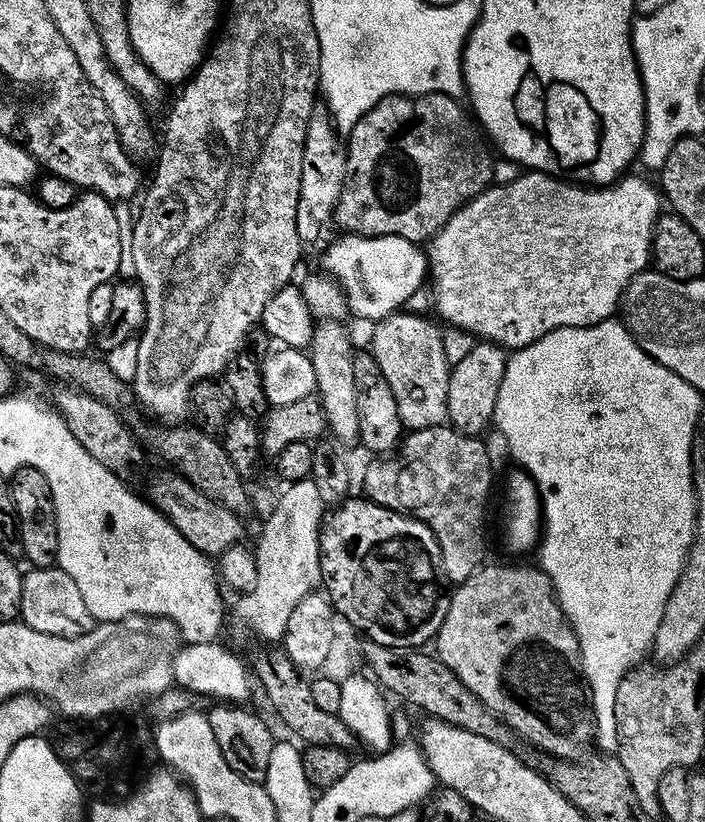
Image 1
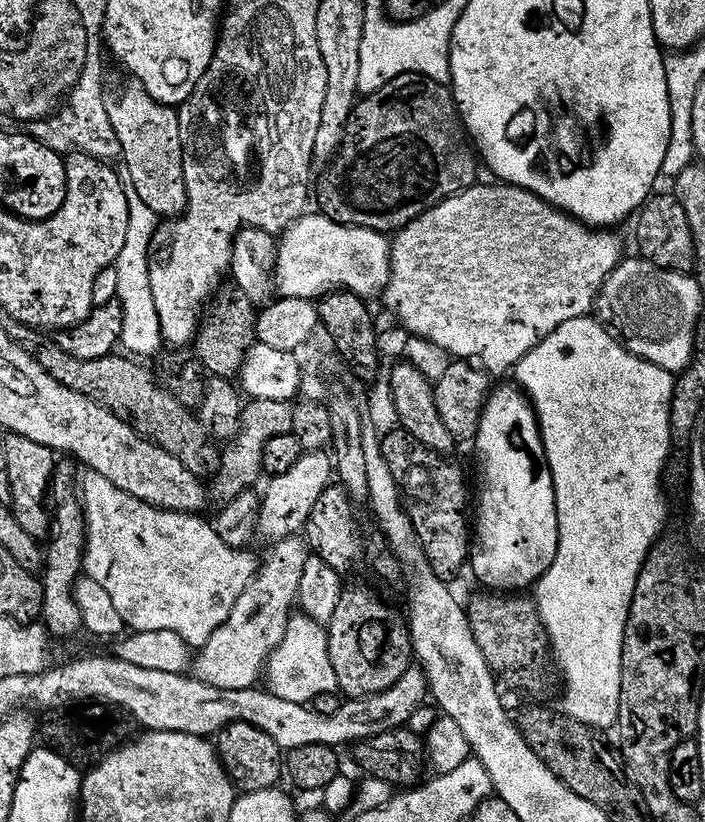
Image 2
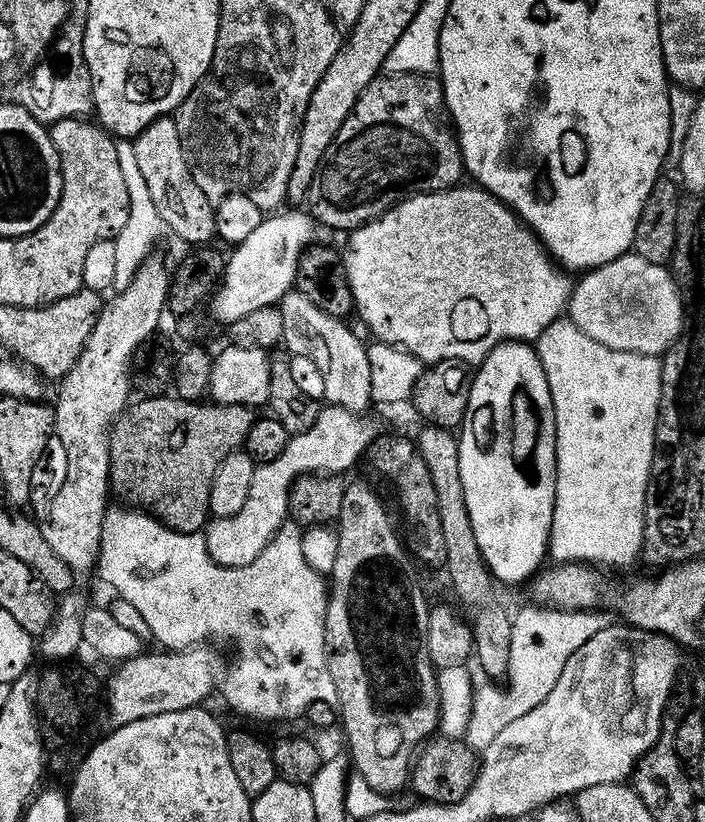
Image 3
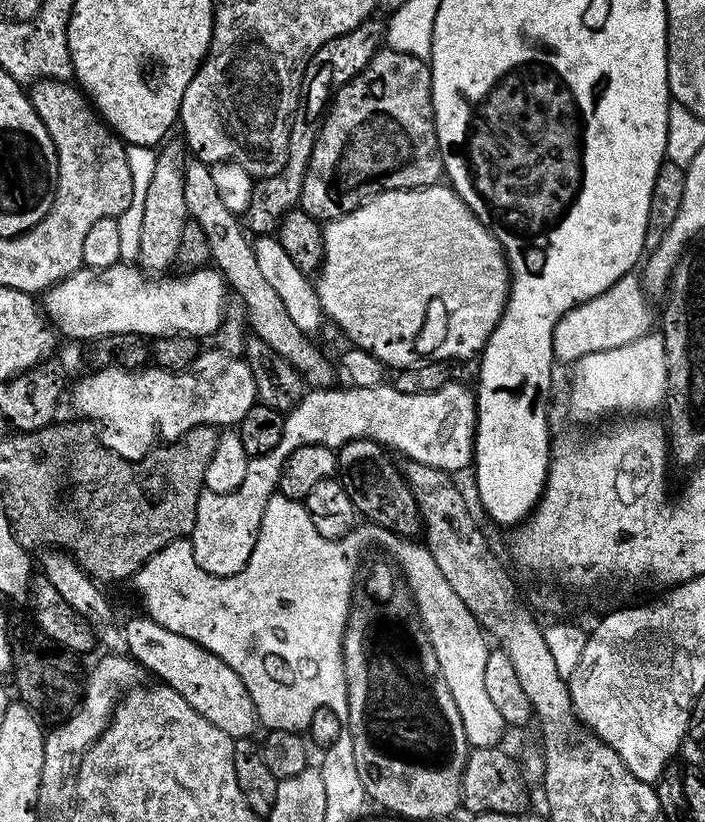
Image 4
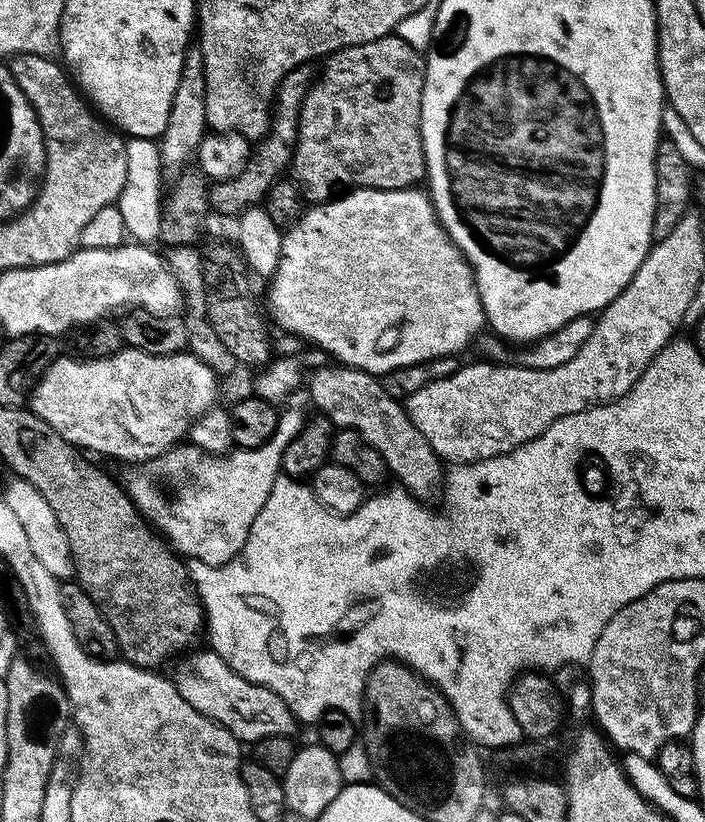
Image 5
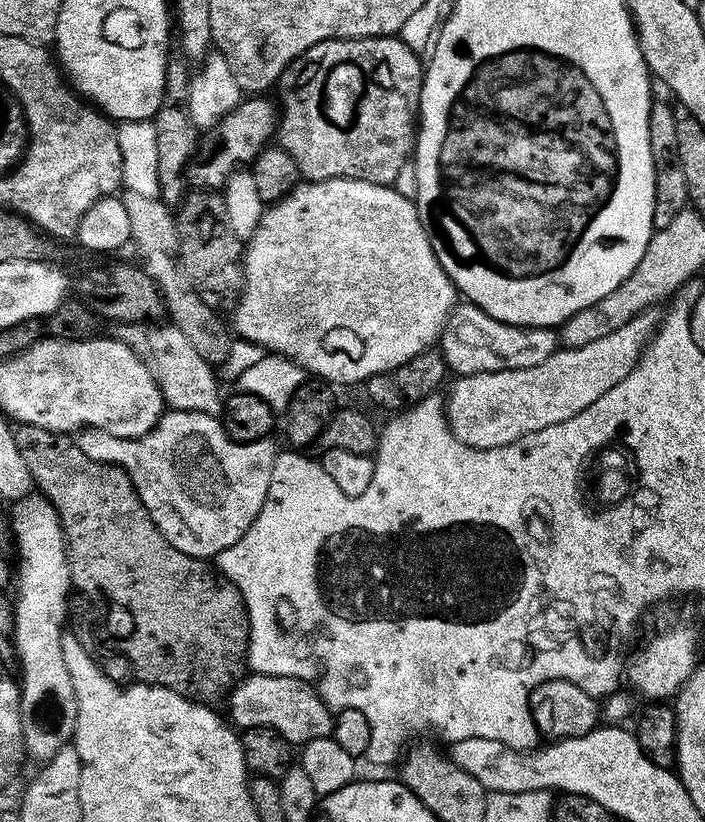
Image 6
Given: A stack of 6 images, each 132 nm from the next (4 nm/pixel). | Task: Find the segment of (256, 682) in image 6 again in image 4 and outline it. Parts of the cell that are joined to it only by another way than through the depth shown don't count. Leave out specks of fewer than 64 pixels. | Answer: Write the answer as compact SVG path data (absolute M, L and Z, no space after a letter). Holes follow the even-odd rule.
M146 614L139 615L132 617L124 626L125 649L129 656L147 673L156 675L153 677L181 694L198 714L214 723L228 737L233 740L251 737L256 727L255 708L237 672L204 647L174 634Z

